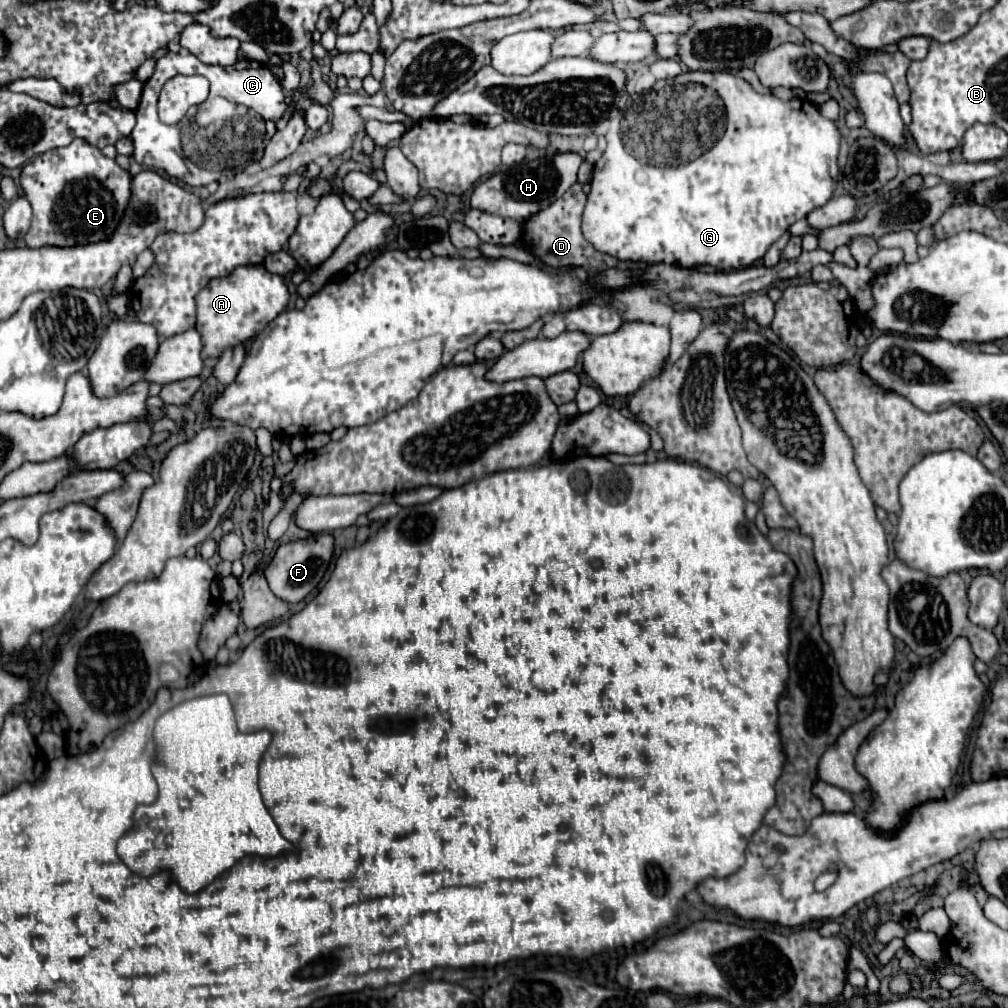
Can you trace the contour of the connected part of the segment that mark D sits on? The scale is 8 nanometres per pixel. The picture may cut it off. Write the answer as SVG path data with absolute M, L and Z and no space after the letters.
M576 182L572 188L568 188L568 192L558 198L554 204L550 204L546 210L534 214L530 220L526 220L522 224L522 230L526 232L526 238L530 240L532 250L536 252L536 258L542 262L542 266L552 268L552 270L572 270L572 268L582 268L588 274L606 270L606 268L642 268L640 262L620 262L618 258L612 258L608 254L600 254L594 250L594 246L590 242L584 240L582 232L580 232L580 218L582 218L582 210L586 204L586 194L582 192L582 186Z

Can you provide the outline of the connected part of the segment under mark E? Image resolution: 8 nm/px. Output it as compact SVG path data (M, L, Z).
M76 138L72 144L64 148L48 150L34 160L30 160L22 168L20 184L24 188L24 196L30 200L34 208L32 226L26 232L24 240L30 248L40 248L46 244L52 246L76 246L76 244L88 244L88 242L100 242L112 236L116 230L124 208L130 198L130 174L122 170L112 158L106 158L98 148L90 146L86 140Z

